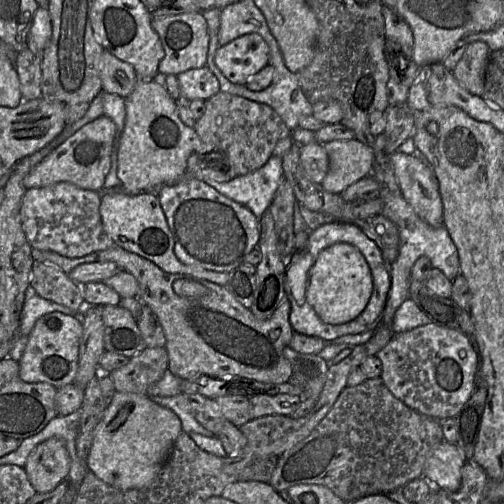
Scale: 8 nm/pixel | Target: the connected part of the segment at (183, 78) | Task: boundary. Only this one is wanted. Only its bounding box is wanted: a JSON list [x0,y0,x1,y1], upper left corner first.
[176,67,220,102]

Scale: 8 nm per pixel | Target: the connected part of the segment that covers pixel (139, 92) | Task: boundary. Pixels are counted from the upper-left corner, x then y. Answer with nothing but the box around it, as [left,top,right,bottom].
[117,80,201,194]

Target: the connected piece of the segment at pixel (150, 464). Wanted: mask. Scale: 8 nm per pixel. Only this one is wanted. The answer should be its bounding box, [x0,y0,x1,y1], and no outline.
[86,392,182,490]

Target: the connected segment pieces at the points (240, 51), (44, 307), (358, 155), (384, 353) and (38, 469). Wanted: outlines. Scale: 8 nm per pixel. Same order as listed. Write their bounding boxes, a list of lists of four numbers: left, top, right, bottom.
[[214,33,269,85],[7,291,79,363],[321,139,373,194],[376,322,480,419],[23,438,70,493]]

